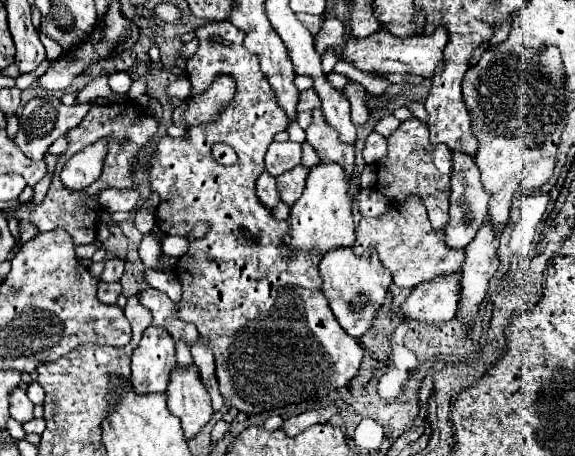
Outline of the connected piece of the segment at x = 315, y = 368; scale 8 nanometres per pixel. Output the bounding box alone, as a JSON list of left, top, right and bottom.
[139,22,363,414]

